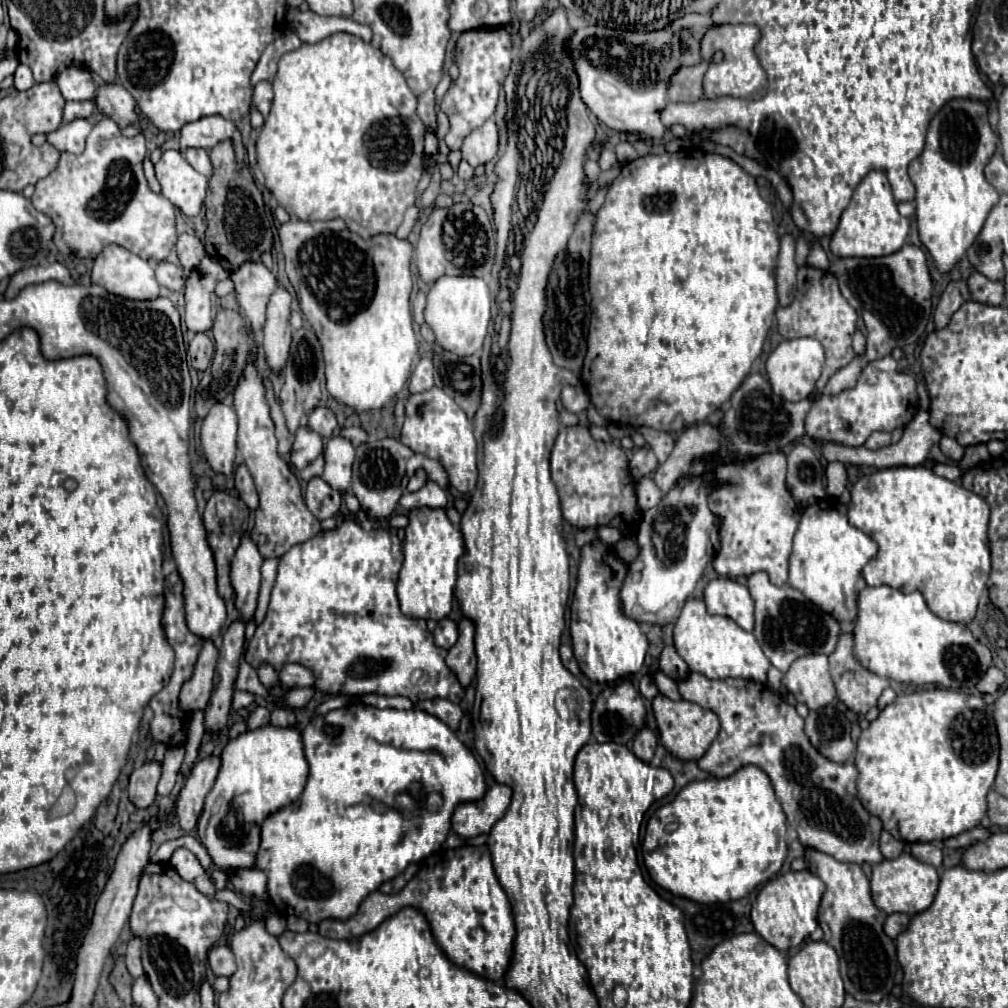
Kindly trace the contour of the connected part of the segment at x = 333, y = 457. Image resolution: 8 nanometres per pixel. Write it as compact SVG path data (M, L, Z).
M333 436L323 452L325 470L321 478L335 490L347 492L351 488L351 464L355 458L355 448L347 438Z

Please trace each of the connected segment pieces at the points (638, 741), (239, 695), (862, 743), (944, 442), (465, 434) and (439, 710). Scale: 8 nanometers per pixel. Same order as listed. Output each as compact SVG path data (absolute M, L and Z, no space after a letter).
M643 726L637 736L633 738L633 752L635 756L639 756L641 760L651 760L653 758L653 752L655 752L655 746L657 746L657 736L653 734L651 728Z
M235 690L232 699L232 708L241 710L247 708L254 702L255 696L249 692Z
M921 690L921 692L913 692L913 694L903 694L897 696L897 700L889 706L885 706L879 714L877 720L871 722L871 726L867 730L861 732L859 740L857 740L857 752L855 752L855 766L859 770L859 778L857 778L857 792L859 792L859 800L861 804L877 818L881 818L883 828L889 830L895 838L901 838L905 842L941 842L947 838L953 838L961 832L967 832L971 828L975 828L981 818L987 812L987 792L991 790L993 782L995 782L995 774L997 774L997 766L999 766L999 740L997 740L997 730L995 730L995 722L993 722L993 710L987 706L987 702L981 696L969 696L963 692L955 692L955 690Z
M941 436L939 448L941 448L941 452L943 452L947 458L951 458L951 460L955 460L955 462L959 462L961 456L963 456L963 452L965 452L965 448L959 446L959 444L957 444L953 438L949 438L949 436Z
M433 386L431 390L411 394L405 400L405 422L401 428L401 442L417 454L439 460L449 476L451 486L461 494L469 494L475 490L479 472L477 442L473 436L473 428L459 404L455 404L455 400L451 400L451 396L447 396L441 388Z
M435 698L435 700L423 700L417 704L417 708L425 710L431 716L437 716L441 722L445 722L449 728L457 730L459 720L463 716L463 710L459 704L453 704L451 700L443 700L443 698Z

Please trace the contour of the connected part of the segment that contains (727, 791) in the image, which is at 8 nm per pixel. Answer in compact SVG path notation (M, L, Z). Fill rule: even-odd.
M747 766L739 768L739 772L727 778L689 782L673 802L657 808L649 818L641 850L653 882L677 896L695 900L699 904L713 904L739 900L755 886L771 880L787 858L785 832L785 812L771 788L771 780L767 780L767 774L759 772L759 768Z

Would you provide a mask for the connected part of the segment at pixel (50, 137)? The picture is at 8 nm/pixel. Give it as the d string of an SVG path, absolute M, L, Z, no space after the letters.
M85 118L73 120L71 124L63 124L57 130L47 134L47 142L53 144L59 152L71 152L71 154L79 154L85 148L85 140L91 132L91 122Z

